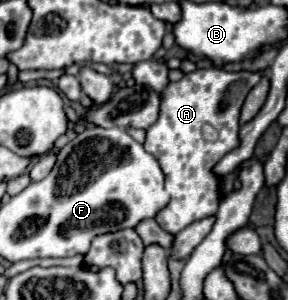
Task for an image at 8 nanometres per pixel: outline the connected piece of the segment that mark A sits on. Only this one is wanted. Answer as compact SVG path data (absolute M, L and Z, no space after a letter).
M208 68L208 70L196 70L190 74L184 74L182 80L170 82L164 96L162 96L162 106L160 106L160 118L146 130L146 142L144 148L150 152L158 162L160 168L166 176L166 190L170 194L170 202L166 208L162 208L156 216L158 224L168 230L170 234L178 234L184 230L188 224L194 220L212 216L218 208L220 202L220 180L212 174L212 166L230 150L238 146L238 116L240 116L240 106L246 98L246 94L266 76L268 70L258 70L258 72L228 72L222 68Z

